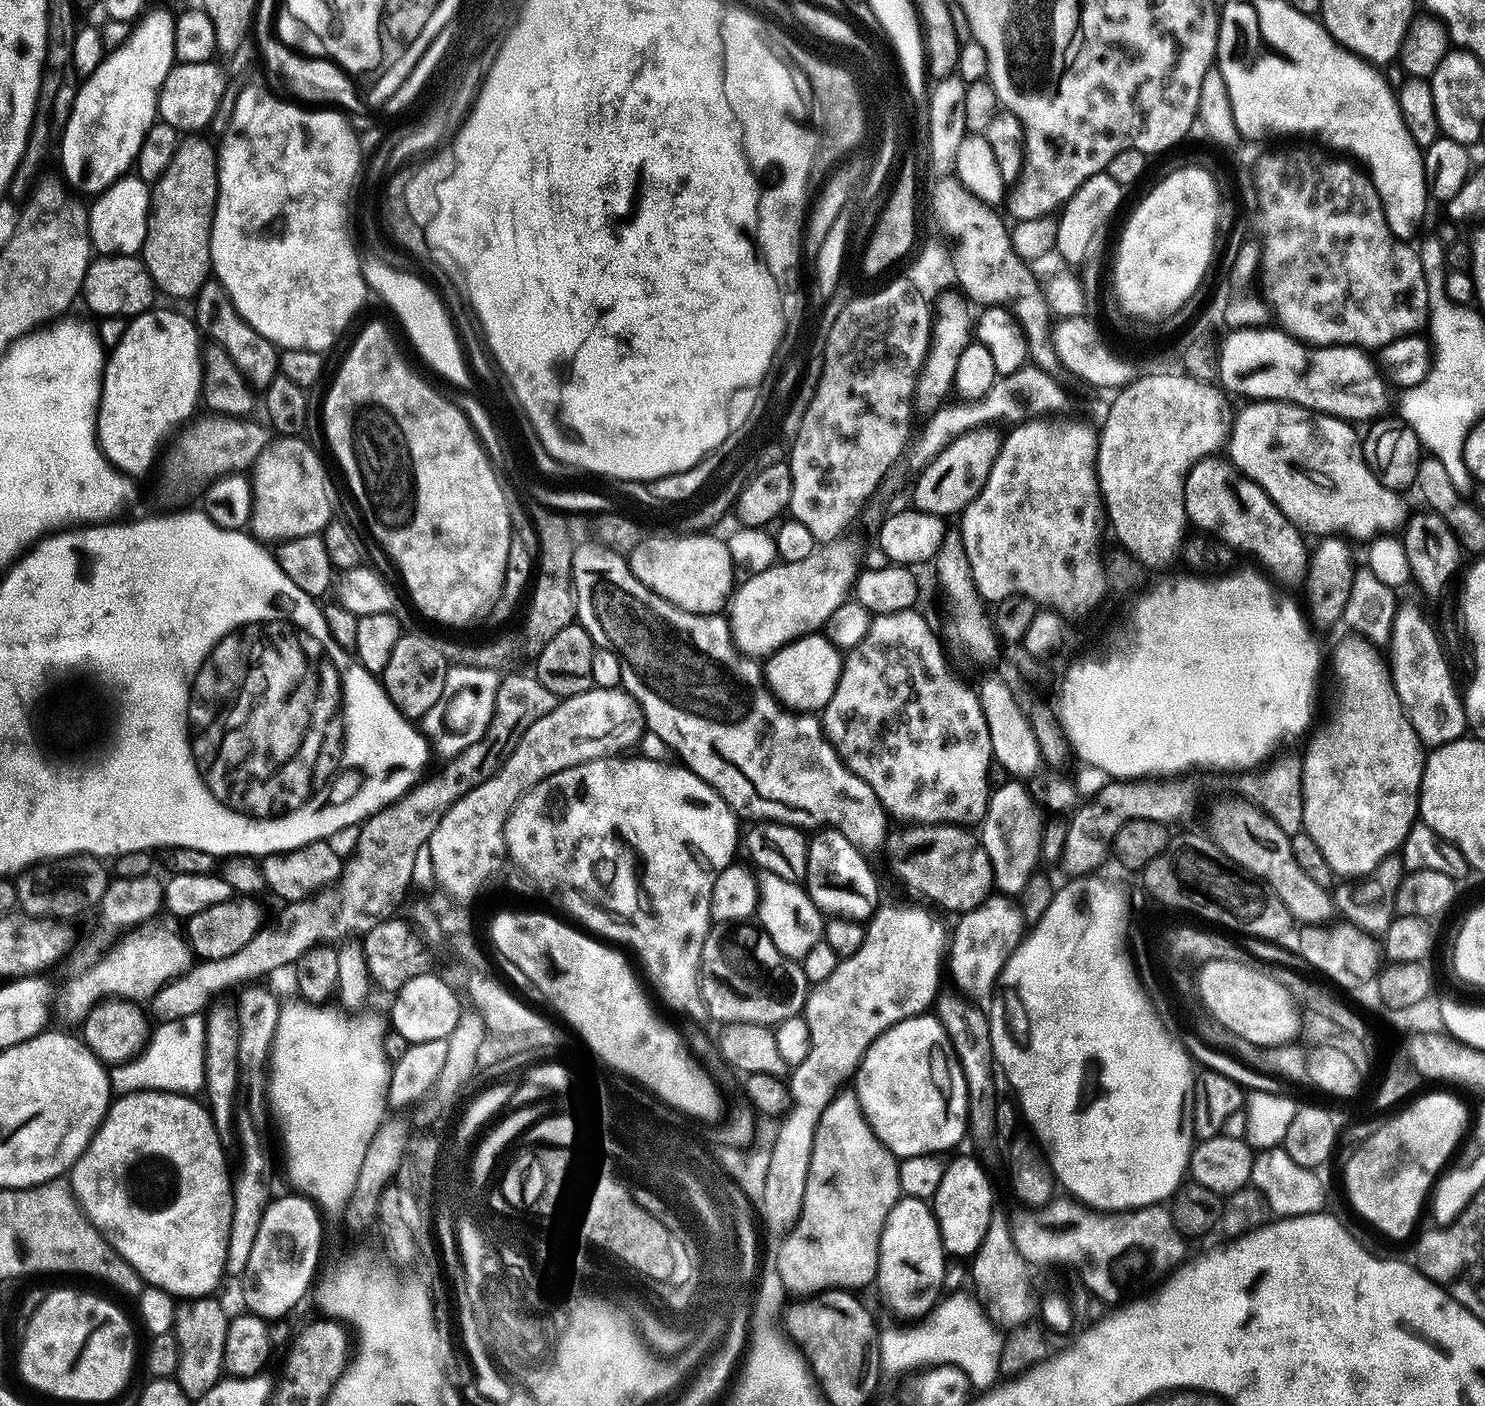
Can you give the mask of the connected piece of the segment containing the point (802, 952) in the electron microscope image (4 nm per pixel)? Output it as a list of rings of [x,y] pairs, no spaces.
[[[761,871],[758,876],[760,885],[760,907],[758,924],[764,932],[791,960],[802,961],[816,943],[823,941],[825,913],[808,896],[807,887],[786,882],[786,878],[778,878],[778,874]]]

